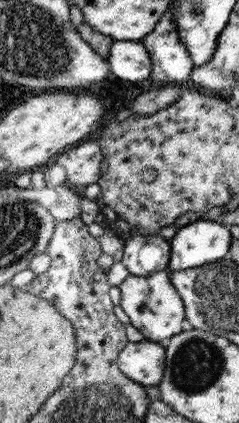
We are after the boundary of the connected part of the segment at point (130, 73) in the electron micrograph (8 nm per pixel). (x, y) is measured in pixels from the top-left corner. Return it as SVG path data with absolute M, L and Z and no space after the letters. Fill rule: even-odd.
M114 40L107 61L111 75L116 79L136 83L151 76L152 60L141 41Z

